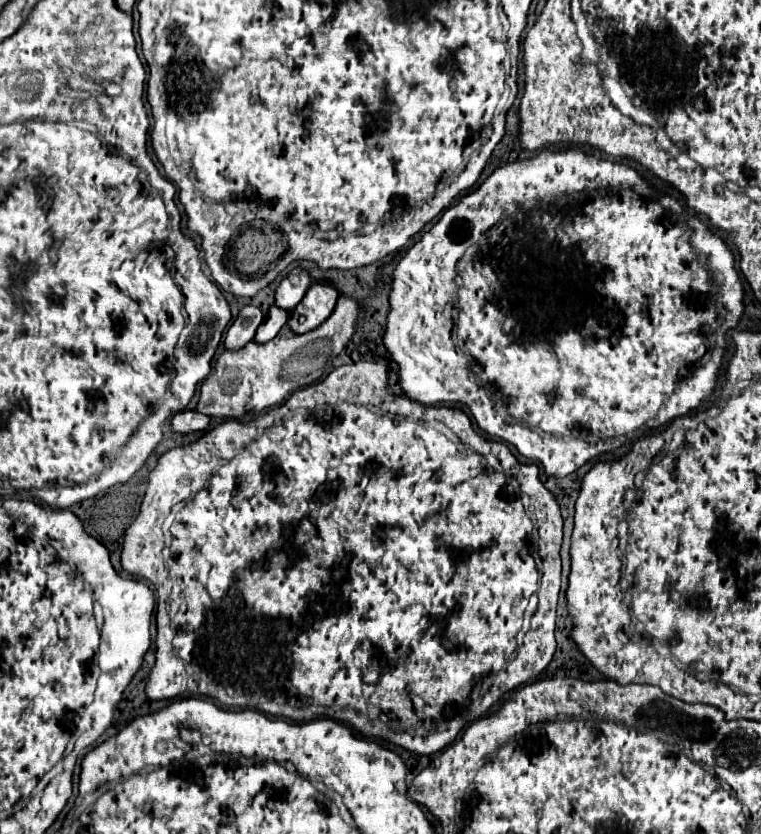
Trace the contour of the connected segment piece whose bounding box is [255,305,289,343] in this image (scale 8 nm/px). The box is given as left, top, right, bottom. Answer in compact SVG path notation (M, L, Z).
M273 305L273 307L265 313L265 319L263 319L259 331L255 333L255 341L265 343L265 341L273 339L287 321L289 321L289 311L285 311L285 309L281 309L281 307Z

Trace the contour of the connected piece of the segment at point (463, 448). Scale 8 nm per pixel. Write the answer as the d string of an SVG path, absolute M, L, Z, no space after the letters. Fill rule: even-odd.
M359 361L359 363L351 363L351 365L343 365L343 367L337 367L335 371L331 371L327 375L327 379L315 383L315 385L309 385L305 389L299 389L295 391L285 403L281 403L279 407L273 407L269 411L265 411L263 415L259 415L257 419L249 421L249 423L241 423L241 421L235 421L235 419L227 419L223 421L221 425L217 425L215 429L203 433L197 441L191 441L187 445L181 445L181 447L175 447L167 453L163 453L155 465L155 469L151 471L149 475L149 487L147 487L147 493L145 493L145 499L141 503L141 511L137 515L137 519L131 523L131 527L125 531L125 543L123 543L123 553L121 553L121 565L127 573L135 575L135 577L141 577L141 579L151 580L151 583L155 585L157 589L156 602L156 626L159 635L156 635L155 639L155 665L153 669L149 671L149 677L147 677L147 687L145 687L145 693L149 699L153 701L163 701L163 699L177 699L177 697L201 697L205 695L205 691L201 689L203 685L207 685L207 697L219 701L223 707L229 707L229 709L255 709L255 711L261 711L265 715L273 715L273 717L283 717L283 719L291 719L291 721L311 721L311 719L317 719L317 717L329 717L329 719L335 719L335 721L343 721L343 723L351 723L353 729L357 729L361 735L369 737L369 739L383 739L383 741L389 741L393 745L399 745L411 753L417 753L417 755L429 755L429 753L435 753L439 749L443 749L445 745L449 745L457 733L469 725L471 721L479 719L483 713L489 711L491 705L495 705L503 693L531 681L533 677L537 677L553 659L555 655L555 649L557 649L557 643L555 640L555 628L557 618L557 597L559 597L559 585L561 585L561 557L559 557L559 551L561 551L561 529L563 529L563 517L561 517L561 509L559 509L559 503L555 501L553 493L541 483L541 475L539 467L534 464L515 464L513 462L503 462L503 468L501 469L501 449L503 449L503 443L497 443L497 441L487 441L485 437L481 437L479 433L475 433L473 425L471 425L471 419L461 411L461 409L455 409L455 407L425 407L413 399L409 399L407 395L395 395L389 391L389 367L385 363L367 363L367 361ZM507 475L517 475L517 483L519 483L519 489L515 487L513 479L507 477ZM525 507L529 507L529 511L537 517L537 525L539 525L539 553L541 553L541 559L543 559L543 571L539 571L539 553L537 553L537 545L535 545L535 539L533 539L533 521L531 517L527 515ZM233 511L239 511L243 515L235 515ZM231 571L239 571L237 573L237 579L231 579ZM539 588L539 607L537 607L537 613L531 617L531 625L529 625L529 631L525 633L523 637L523 645L519 647L517 643L517 635L521 633L523 629L523 619L525 619L525 609L527 609L527 603L531 599L531 595L536 593ZM373 601L389 601L387 605L389 607L381 607L381 611L373 613Z

